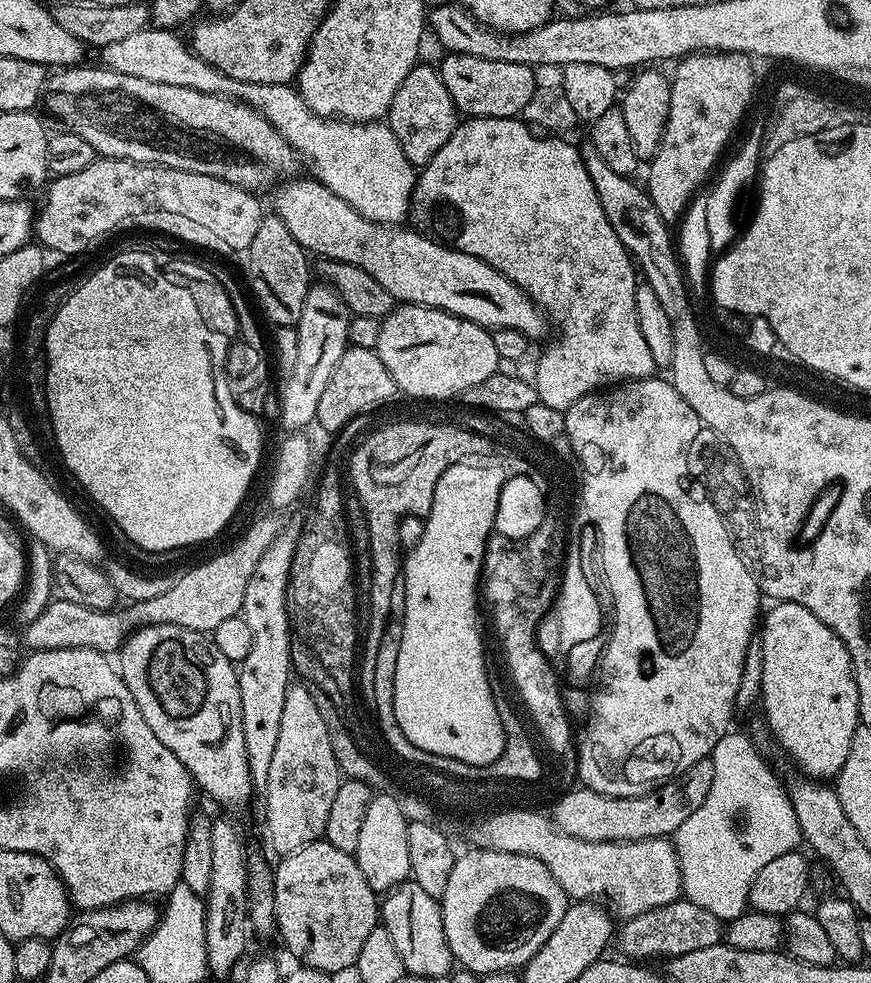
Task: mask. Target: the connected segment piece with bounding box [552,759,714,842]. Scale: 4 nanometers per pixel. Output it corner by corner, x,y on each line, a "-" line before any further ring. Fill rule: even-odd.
711,759
697,760
679,778
653,787
651,792
630,798
608,796
587,786
576,786
561,795
552,808
552,819
566,834
586,842
626,842
627,840
659,840
675,837
678,826
706,802
710,786
714,783

